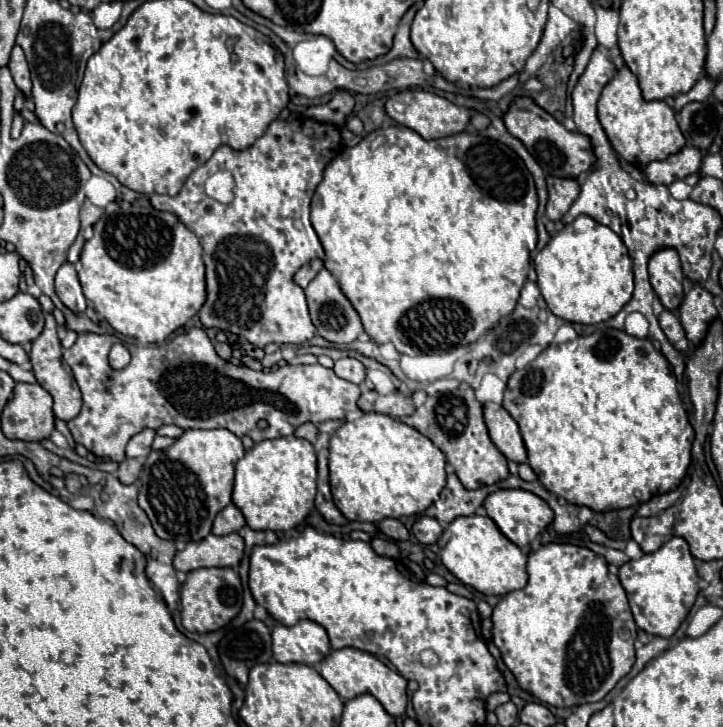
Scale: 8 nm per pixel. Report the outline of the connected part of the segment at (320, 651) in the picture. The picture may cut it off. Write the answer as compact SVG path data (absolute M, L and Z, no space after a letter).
M301 619L291 627L275 625L271 637L273 659L279 663L319 665L321 659L331 651L327 631L319 623L309 619Z

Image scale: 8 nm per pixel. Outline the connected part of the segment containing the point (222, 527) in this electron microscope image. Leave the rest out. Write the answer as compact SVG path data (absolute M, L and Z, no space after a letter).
M229 503L225 509L221 509L213 521L213 533L215 535L227 535L233 531L239 531L245 525L243 513L235 507L235 503Z

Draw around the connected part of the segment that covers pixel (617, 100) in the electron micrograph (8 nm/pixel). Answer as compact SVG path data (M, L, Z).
M623 65L605 85L599 99L599 121L619 157L629 163L651 163L667 159L685 145L685 137L677 125L675 111L665 101L645 101L637 77Z

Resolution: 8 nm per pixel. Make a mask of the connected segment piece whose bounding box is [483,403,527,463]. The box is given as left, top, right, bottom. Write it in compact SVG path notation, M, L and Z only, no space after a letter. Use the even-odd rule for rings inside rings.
M485 403L483 415L485 415L491 441L497 445L497 449L509 461L525 463L527 449L525 449L525 443L523 443L523 437L519 433L515 419L501 405L495 405L495 403Z

